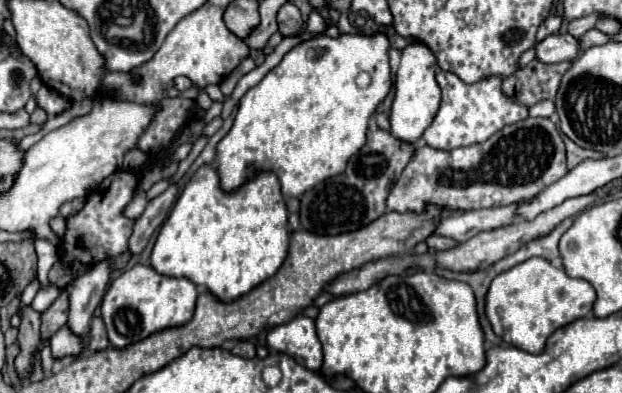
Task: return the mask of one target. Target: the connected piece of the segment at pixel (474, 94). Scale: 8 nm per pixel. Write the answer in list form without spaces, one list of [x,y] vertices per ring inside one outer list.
[[[438,72],[436,82],[442,90],[442,104],[434,122],[422,136],[422,140],[436,150],[452,150],[458,146],[486,142],[504,126],[528,118],[528,108],[502,92],[502,76],[490,76],[474,84],[466,84],[452,72]]]

